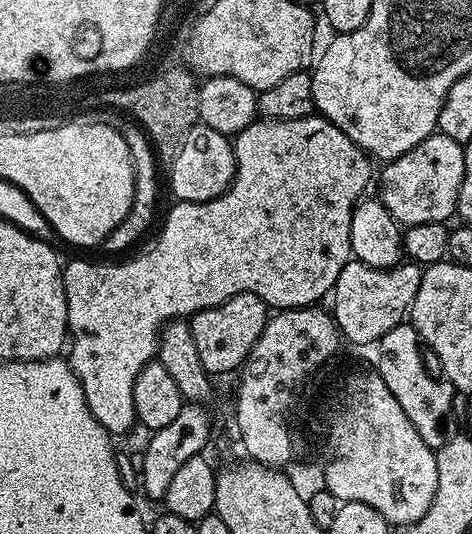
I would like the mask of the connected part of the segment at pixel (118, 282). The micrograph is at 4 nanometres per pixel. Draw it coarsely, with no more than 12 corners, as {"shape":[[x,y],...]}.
{"shape":[[323,116],[233,137],[234,181],[135,260],[63,267],[111,434],[170,321],[333,293],[372,160]]}

